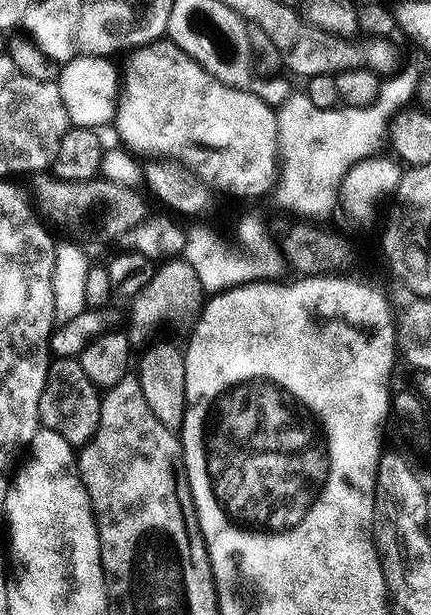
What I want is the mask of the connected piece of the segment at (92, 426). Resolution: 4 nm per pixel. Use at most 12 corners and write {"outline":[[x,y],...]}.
{"outline":[[52,358],[39,422],[81,448],[97,433],[101,391],[78,358]]}

